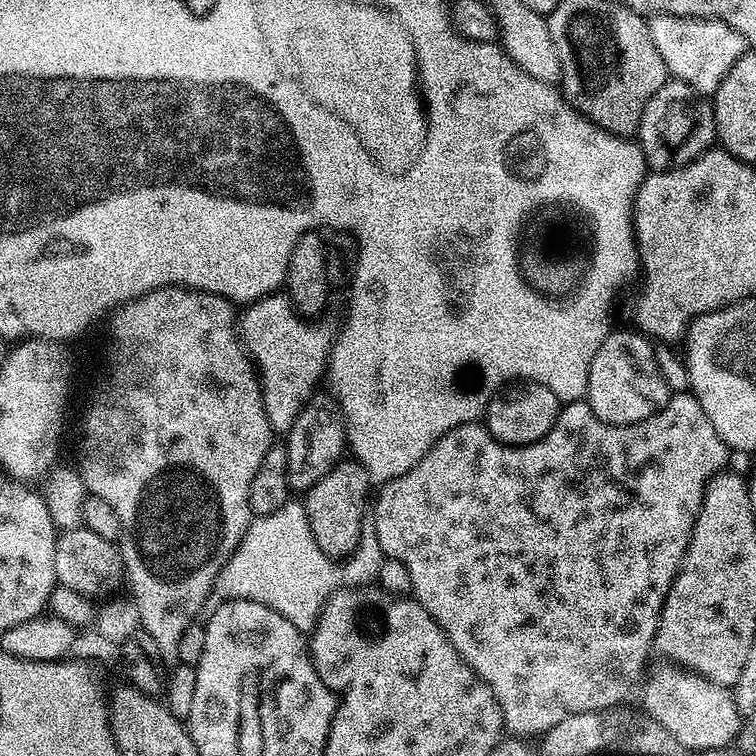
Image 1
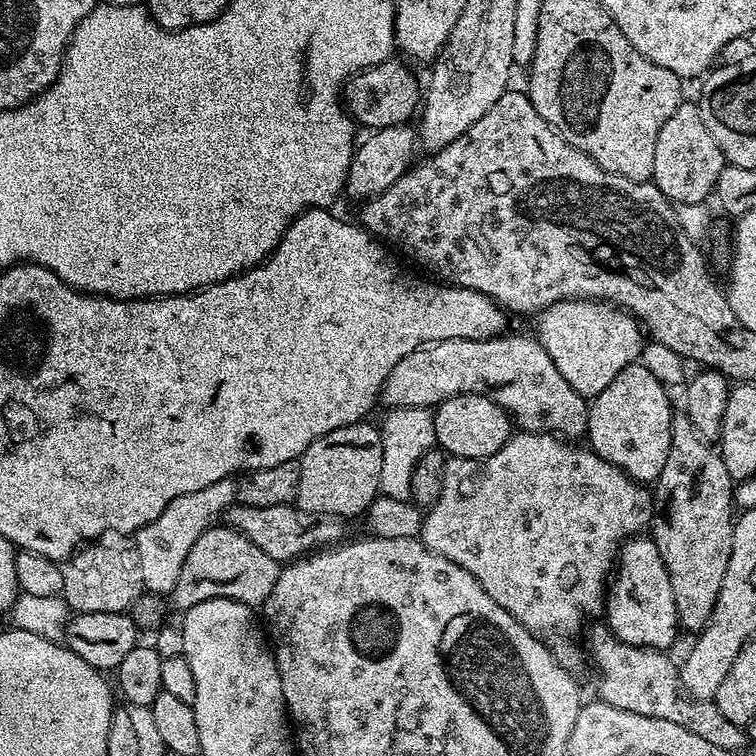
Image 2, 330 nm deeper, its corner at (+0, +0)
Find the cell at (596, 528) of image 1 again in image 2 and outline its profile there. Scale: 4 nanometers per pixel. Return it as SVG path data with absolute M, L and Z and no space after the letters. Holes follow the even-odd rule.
M517 431L498 450L498 454L490 454L490 458L485 460L471 460L470 458L458 458L453 456L444 461L444 477L442 478L442 490L438 498L432 504L427 505L420 521L419 539L423 540L431 552L454 562L474 576L478 586L506 610L530 634L534 634L540 640L548 645L556 660L563 664L565 668L572 670L580 660L580 648L572 639L580 632L580 627L587 622L591 616L600 616L604 611L604 602L606 599L606 581L613 571L614 565L618 560L618 553L625 540L631 540L643 533L651 525L652 514L654 511L654 496L651 491L648 492L643 483L639 480L631 480L625 472L618 470L606 458L602 458L598 453L593 452L587 446L575 448L575 443L561 438L550 432L525 432Z

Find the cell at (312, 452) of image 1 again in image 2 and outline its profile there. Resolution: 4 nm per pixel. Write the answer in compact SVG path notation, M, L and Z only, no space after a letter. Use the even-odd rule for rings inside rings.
M505 334L495 336L489 340L463 340L454 338L453 340L443 340L433 344L423 344L416 348L390 374L384 383L378 400L381 405L385 404L385 409L393 408L426 408L435 409L446 398L457 396L460 392L473 392L489 396L498 406L502 406L511 415L515 427L525 432L550 432L561 438L583 437L588 430L588 405L589 401L558 374L558 368L554 362L550 362L550 354L541 346L535 335L511 336Z

